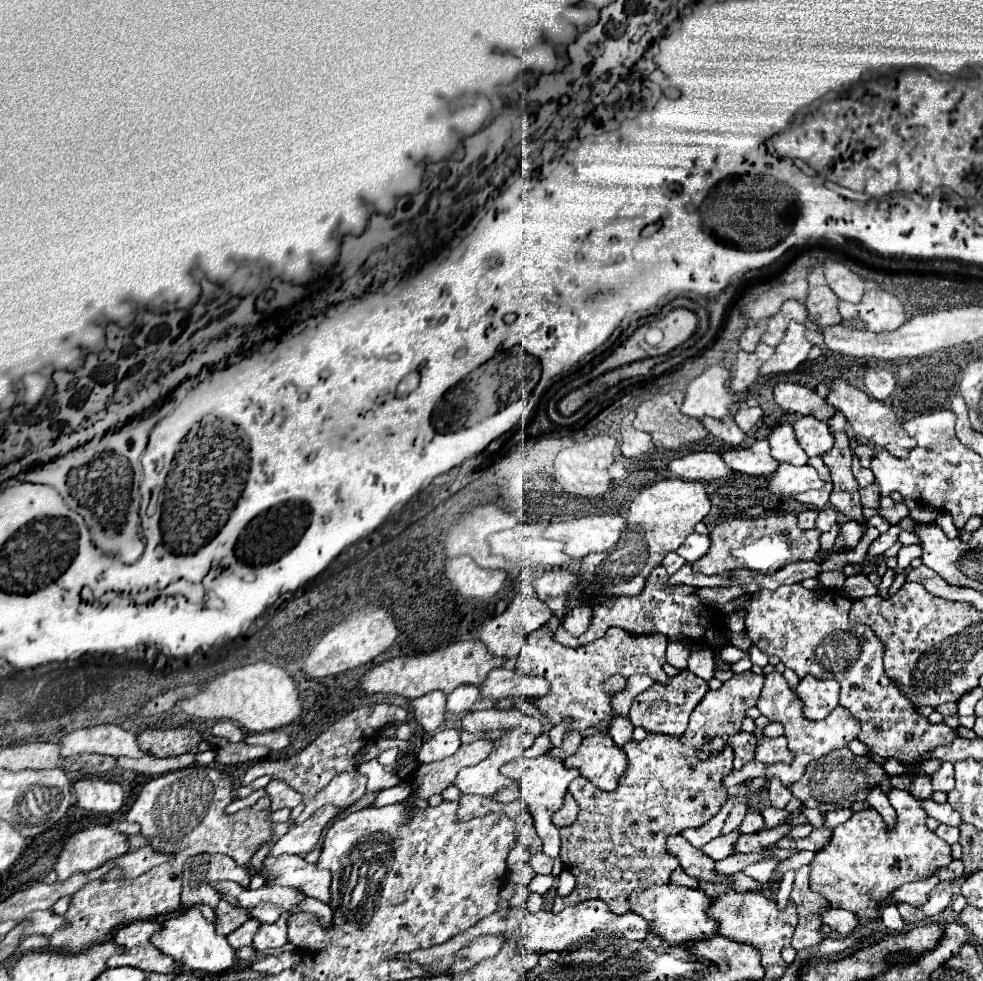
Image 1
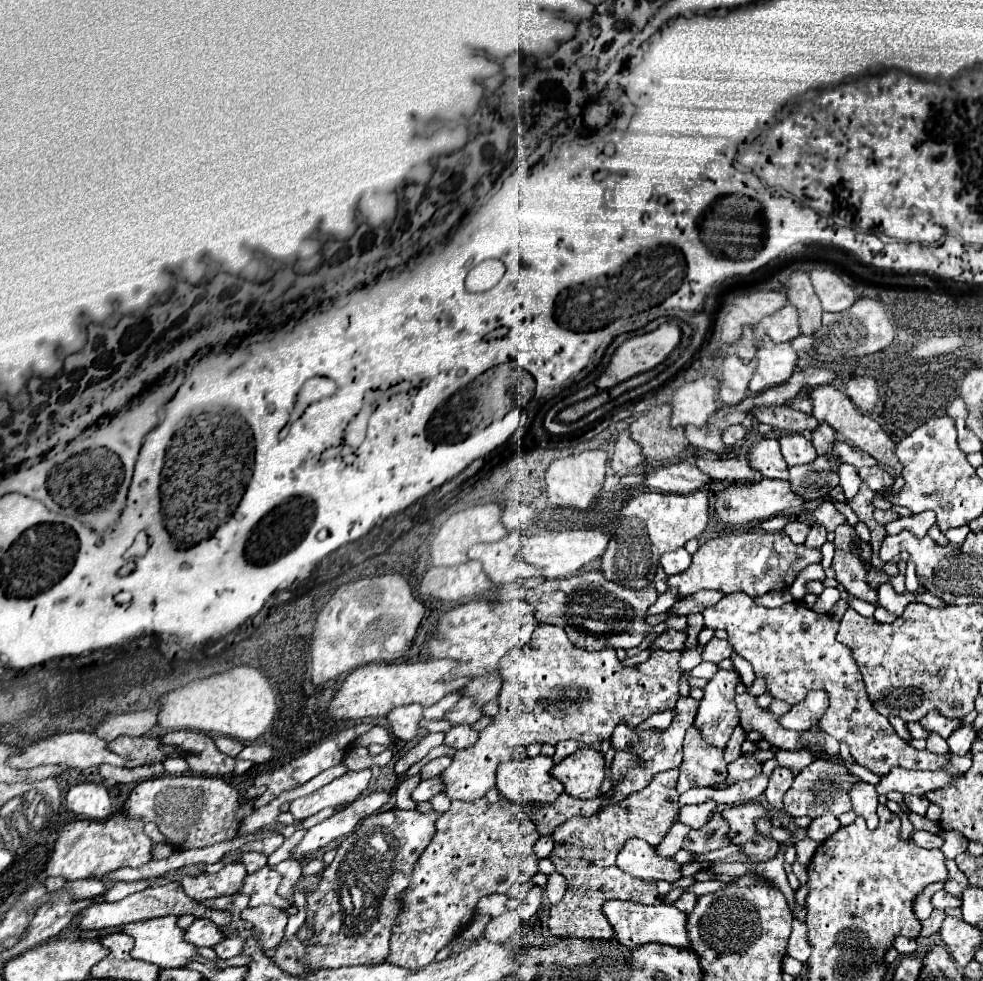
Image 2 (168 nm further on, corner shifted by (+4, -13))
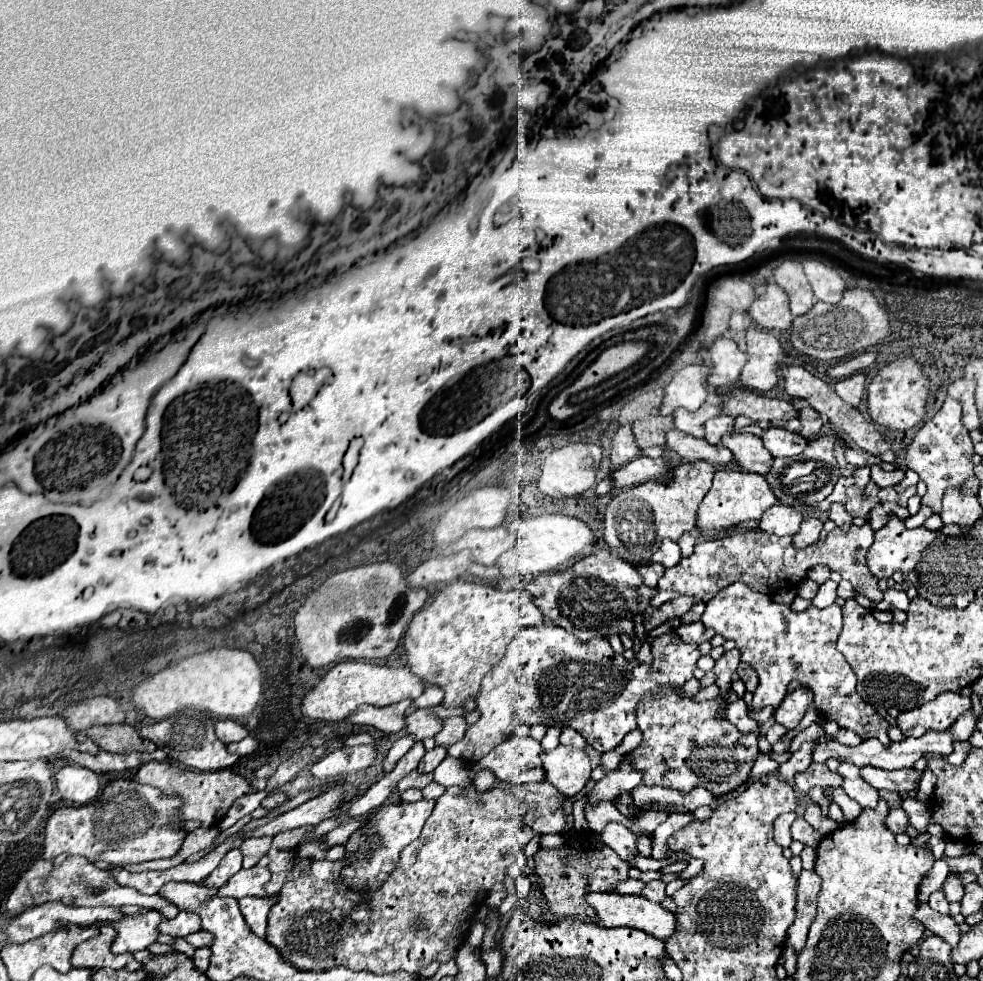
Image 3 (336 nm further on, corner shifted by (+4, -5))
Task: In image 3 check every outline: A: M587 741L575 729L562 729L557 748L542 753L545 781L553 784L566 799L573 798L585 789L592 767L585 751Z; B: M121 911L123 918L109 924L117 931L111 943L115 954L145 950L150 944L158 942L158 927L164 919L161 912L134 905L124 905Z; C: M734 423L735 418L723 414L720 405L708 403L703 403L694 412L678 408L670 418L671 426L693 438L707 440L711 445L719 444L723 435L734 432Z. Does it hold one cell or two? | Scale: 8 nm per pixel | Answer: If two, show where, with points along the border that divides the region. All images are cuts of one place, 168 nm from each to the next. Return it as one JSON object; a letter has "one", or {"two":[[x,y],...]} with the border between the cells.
{"A":{"two":[[559,743],[572,746],[584,749]]},"B":"one","C":{"two":[[721,414],[712,417],[703,426],[704,438]]}}

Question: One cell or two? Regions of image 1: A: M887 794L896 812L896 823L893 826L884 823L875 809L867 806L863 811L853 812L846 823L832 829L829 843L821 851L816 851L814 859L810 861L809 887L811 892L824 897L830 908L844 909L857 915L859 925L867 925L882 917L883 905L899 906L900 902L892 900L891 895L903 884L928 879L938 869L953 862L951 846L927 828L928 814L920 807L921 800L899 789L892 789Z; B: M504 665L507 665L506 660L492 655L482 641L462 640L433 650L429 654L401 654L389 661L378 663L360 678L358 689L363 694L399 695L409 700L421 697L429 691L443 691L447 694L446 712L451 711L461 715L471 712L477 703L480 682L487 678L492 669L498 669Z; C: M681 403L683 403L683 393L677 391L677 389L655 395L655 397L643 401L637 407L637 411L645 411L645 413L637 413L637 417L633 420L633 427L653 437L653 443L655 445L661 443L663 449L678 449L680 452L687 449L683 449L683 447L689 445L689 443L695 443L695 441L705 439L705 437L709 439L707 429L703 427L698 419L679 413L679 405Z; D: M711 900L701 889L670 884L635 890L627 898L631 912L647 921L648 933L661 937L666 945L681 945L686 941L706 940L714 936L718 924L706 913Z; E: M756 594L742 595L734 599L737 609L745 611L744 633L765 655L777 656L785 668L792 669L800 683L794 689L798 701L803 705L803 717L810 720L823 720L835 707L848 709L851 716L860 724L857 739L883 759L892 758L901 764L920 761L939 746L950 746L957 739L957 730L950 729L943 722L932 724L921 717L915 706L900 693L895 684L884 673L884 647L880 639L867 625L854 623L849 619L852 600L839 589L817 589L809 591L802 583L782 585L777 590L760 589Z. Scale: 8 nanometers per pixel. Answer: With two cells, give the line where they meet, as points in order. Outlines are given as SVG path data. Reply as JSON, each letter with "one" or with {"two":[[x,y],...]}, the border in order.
{"A":"one","B":{"two":[[477,686],[470,683],[459,684],[447,694]]},"C":"one","D":"one","E":{"two":[[800,680],[806,675],[822,679],[833,678],[839,686],[839,705]]}}

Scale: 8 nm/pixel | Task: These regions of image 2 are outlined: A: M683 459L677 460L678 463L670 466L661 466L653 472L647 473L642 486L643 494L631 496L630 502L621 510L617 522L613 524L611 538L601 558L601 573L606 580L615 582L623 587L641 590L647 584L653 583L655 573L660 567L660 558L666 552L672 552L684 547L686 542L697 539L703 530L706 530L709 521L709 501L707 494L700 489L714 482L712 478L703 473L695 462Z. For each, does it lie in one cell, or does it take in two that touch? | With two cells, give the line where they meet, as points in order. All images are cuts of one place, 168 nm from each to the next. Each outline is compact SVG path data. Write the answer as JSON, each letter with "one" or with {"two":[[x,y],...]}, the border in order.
{"A":{"two":[[645,489],[655,489],[668,493],[689,493],[696,489],[699,490]]}}

